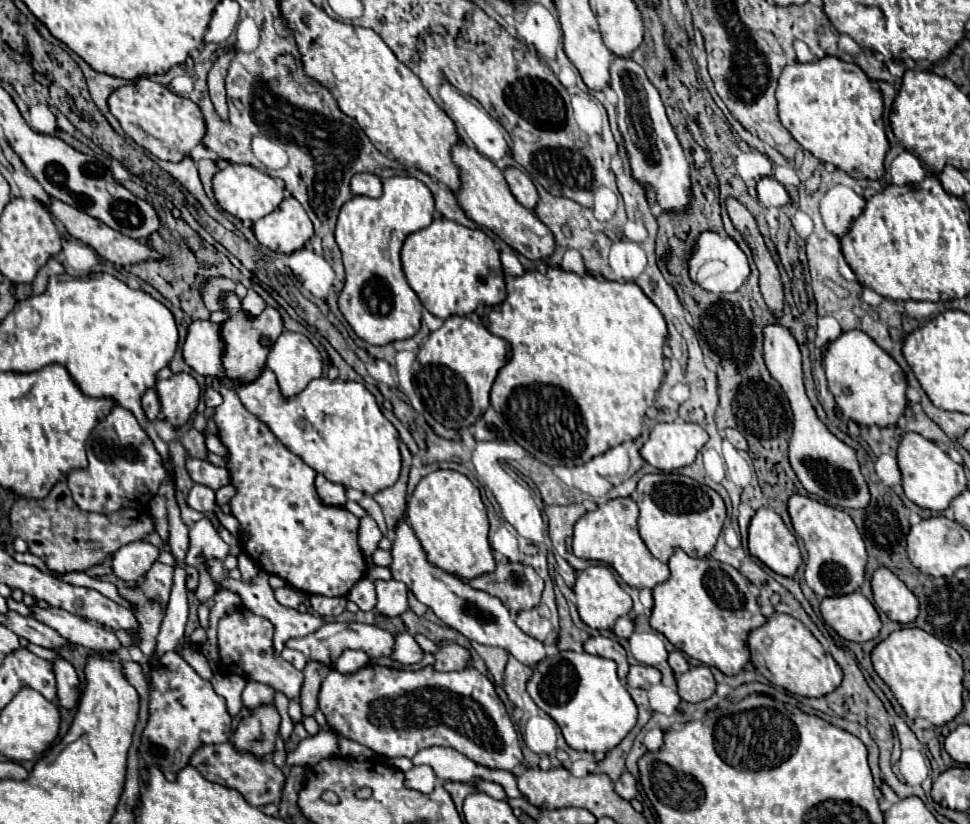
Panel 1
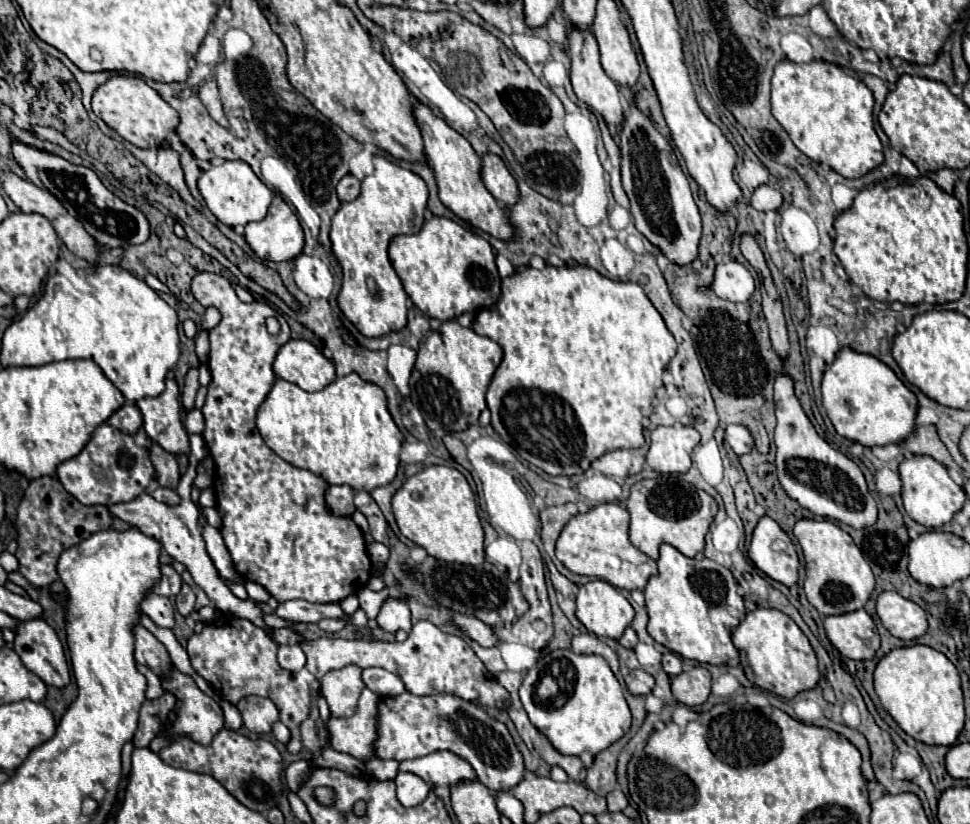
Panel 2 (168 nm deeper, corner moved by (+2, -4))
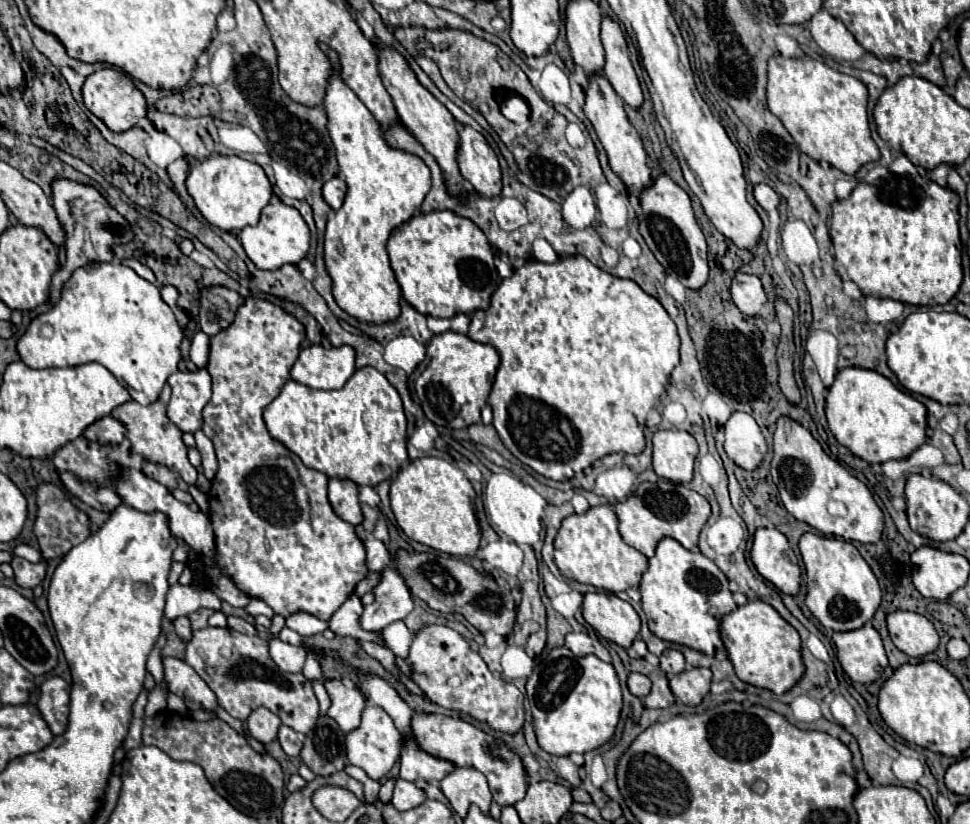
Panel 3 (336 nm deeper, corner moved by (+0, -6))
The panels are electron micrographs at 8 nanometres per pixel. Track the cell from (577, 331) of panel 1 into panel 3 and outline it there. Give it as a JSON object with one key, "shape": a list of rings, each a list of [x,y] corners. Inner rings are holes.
{"shape":[[[582,255],[558,259],[556,263],[540,263],[540,261],[532,259],[526,265],[522,265],[520,269],[516,269],[512,273],[512,277],[504,279],[500,283],[500,287],[494,291],[490,307],[486,311],[476,311],[472,315],[468,337],[472,341],[492,345],[500,355],[500,367],[498,367],[496,379],[494,379],[488,403],[494,411],[494,429],[498,431],[502,443],[524,465],[532,467],[536,473],[540,473],[548,479],[554,479],[554,481],[568,481],[578,471],[584,471],[594,461],[598,461],[598,459],[602,459],[604,455],[610,455],[610,453],[634,453],[634,455],[642,453],[644,451],[646,415],[650,413],[650,409],[654,407],[658,397],[664,393],[672,369],[680,363],[680,357],[678,357],[680,339],[678,339],[678,333],[676,333],[676,325],[668,317],[668,313],[660,305],[660,301],[656,297],[644,293],[640,289],[640,285],[634,283],[632,279],[614,277],[608,271],[592,265]]]}

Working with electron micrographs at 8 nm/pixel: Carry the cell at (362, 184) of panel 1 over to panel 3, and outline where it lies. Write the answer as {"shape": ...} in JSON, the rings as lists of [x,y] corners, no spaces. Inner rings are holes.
{"shape":[[[332,177],[322,187],[322,197],[334,211],[338,211],[340,205],[344,203],[344,193],[346,193],[346,185],[340,177]]]}

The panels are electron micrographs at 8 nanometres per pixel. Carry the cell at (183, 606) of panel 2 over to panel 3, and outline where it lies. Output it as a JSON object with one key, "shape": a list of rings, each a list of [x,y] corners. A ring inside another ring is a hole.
{"shape":[[[178,617],[178,619],[174,621],[174,629],[176,629],[178,637],[180,637],[184,643],[190,641],[192,631],[190,631],[190,621],[188,621],[188,617]]]}

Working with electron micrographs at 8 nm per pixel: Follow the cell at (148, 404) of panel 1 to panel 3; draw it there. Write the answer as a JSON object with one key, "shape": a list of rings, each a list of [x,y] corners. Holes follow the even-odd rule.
{"shape":[[[102,417],[96,423],[92,423],[82,435],[88,441],[116,447],[124,439],[124,425],[120,425],[120,421],[112,421],[112,417]]]}

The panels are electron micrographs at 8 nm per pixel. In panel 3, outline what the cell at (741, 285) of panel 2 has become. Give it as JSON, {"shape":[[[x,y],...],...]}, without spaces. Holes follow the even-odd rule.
{"shape":[[[736,273],[736,277],[732,279],[732,299],[736,307],[750,317],[760,317],[762,307],[768,301],[762,281],[756,275],[746,273]]]}

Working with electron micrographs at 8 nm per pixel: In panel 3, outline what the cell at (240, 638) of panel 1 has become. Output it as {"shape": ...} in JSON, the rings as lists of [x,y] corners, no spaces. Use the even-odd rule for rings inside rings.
{"shape":[[[206,627],[194,631],[192,639],[188,641],[184,661],[208,683],[208,687],[216,693],[220,707],[224,707],[232,717],[246,721],[254,709],[266,707],[278,715],[284,725],[306,735],[320,717],[318,699],[314,697],[312,685],[302,673],[280,671],[270,659],[266,643],[268,641],[258,635],[248,637],[228,627]],[[240,663],[244,663],[244,667],[236,667]],[[206,667],[212,667],[214,673],[208,675]]]}

